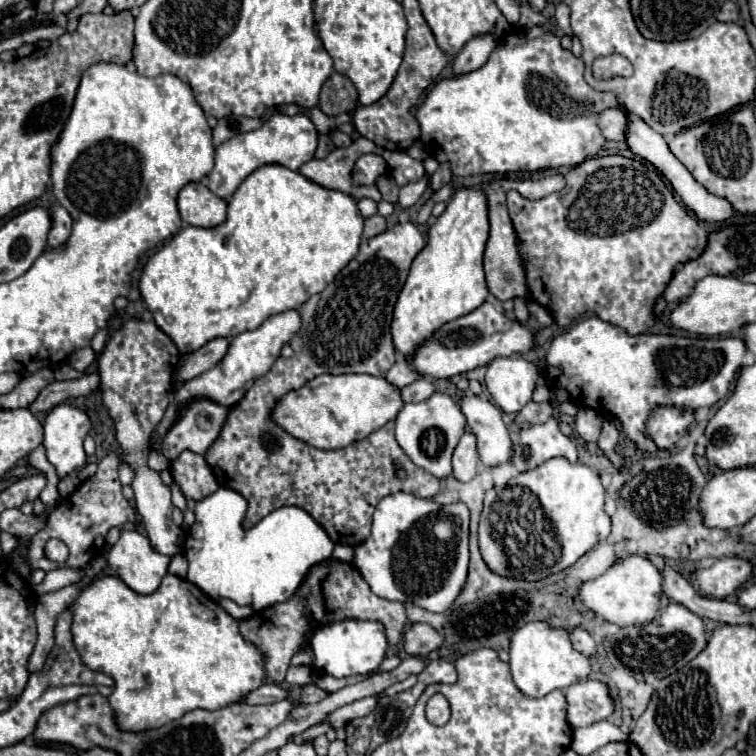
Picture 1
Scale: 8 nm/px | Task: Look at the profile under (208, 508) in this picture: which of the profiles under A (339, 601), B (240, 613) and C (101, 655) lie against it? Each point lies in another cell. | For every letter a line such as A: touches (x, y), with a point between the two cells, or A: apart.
A: touches (296, 589)
B: touches (236, 603)
C: touches (200, 589)

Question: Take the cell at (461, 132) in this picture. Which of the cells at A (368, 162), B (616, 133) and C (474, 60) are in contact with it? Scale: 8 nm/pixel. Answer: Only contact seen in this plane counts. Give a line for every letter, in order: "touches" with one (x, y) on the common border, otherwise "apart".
A: apart
B: touches (596, 120)
C: touches (479, 66)

